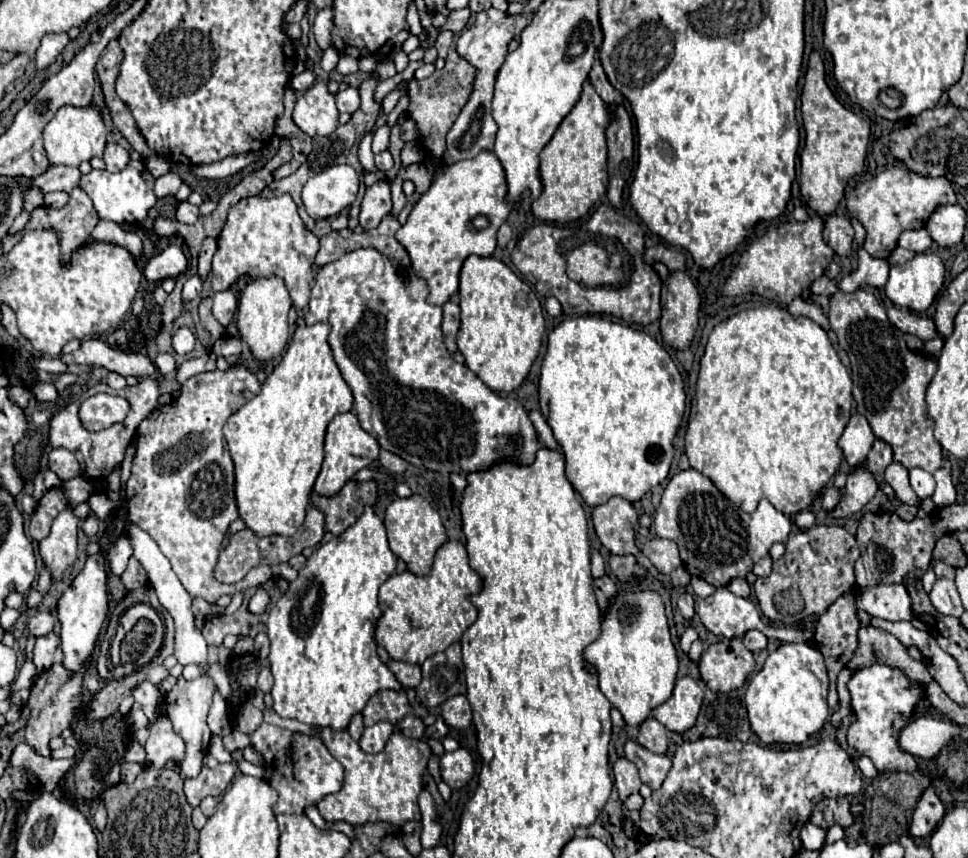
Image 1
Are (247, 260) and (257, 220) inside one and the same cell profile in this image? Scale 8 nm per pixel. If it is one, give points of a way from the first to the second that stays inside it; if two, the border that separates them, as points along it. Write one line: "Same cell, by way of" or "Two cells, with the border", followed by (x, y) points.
Same cell, by way of (250, 258)

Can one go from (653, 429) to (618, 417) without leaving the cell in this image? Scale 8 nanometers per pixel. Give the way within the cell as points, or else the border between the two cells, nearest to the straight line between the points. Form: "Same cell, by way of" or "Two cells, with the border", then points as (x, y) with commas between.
Same cell, by way of (636, 422)

